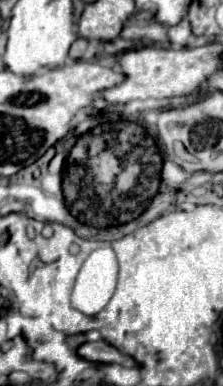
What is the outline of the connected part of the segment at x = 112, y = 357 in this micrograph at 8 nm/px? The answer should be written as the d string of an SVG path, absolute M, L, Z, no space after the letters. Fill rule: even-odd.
M99 340L99 342L85 342L77 348L77 354L83 358L83 360L89 360L89 362L101 362L101 364L121 364L121 366L127 366L127 368L139 368L139 364L121 354L117 348L113 348L111 344L107 344L105 340Z

